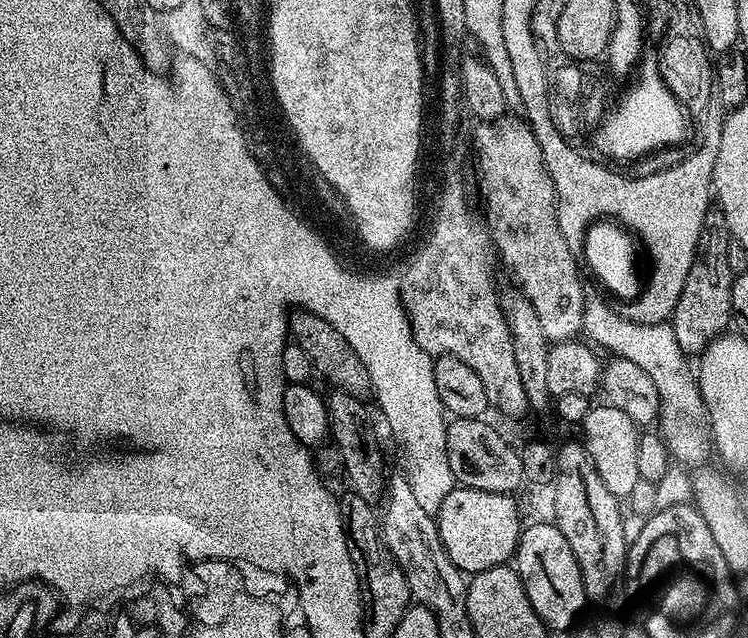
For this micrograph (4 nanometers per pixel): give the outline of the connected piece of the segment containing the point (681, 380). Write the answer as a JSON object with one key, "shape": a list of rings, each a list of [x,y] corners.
{"shape":[[[589,297],[584,303],[582,330],[591,343],[602,350],[603,348],[608,350],[612,356],[626,358],[626,362],[634,362],[634,366],[638,366],[643,372],[650,374],[654,386],[658,386],[662,409],[658,417],[658,431],[664,437],[664,441],[668,443],[668,451],[672,453],[673,457],[678,458],[680,466],[673,466],[666,474],[666,478],[662,478],[655,484],[656,507],[657,509],[673,508],[676,504],[689,503],[693,497],[693,491],[686,467],[689,462],[692,462],[692,458],[709,457],[714,446],[713,426],[710,422],[709,410],[701,398],[695,369],[693,365],[692,368],[690,366],[689,353],[684,352],[680,347],[671,323],[667,321],[654,324],[634,323],[632,320],[626,319],[625,316],[616,314],[615,309],[610,304],[607,305],[602,299]]]}

